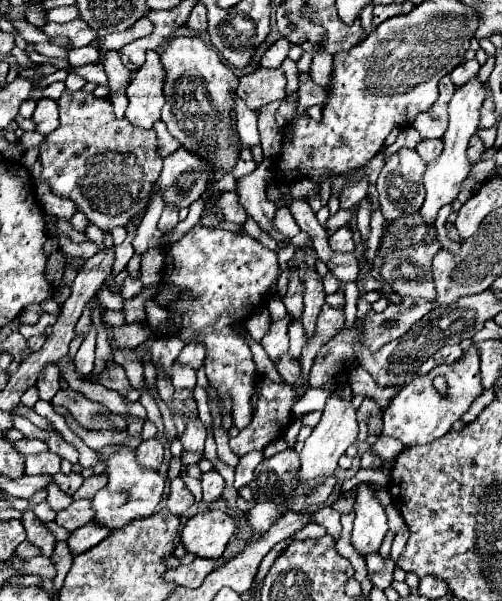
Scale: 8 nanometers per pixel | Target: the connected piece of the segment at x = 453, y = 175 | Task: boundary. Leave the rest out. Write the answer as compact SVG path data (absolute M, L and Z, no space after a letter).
M478 75L472 77L468 83L464 83L462 87L456 87L456 93L448 105L448 119L450 119L450 125L442 137L444 141L444 151L442 155L438 157L438 161L434 161L434 165L428 165L426 167L426 173L424 173L424 179L422 183L426 185L426 199L424 199L424 205L420 209L422 217L426 223L434 223L436 221L436 215L438 215L438 209L450 201L454 201L458 197L458 191L460 191L460 185L462 181L468 177L470 173L470 163L466 159L466 149L468 149L468 141L470 137L476 133L478 129L478 119L480 119L480 107L486 99L486 85L478 81Z

